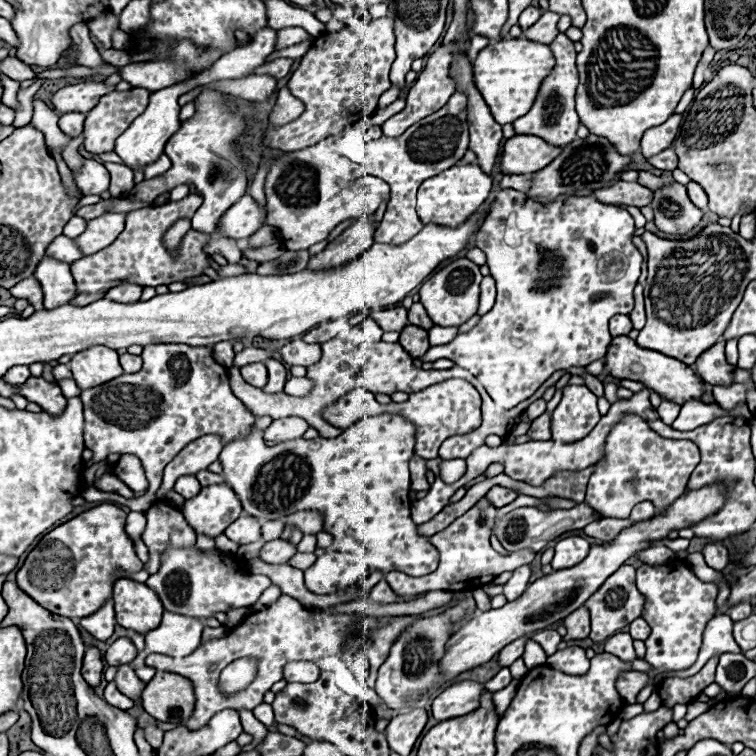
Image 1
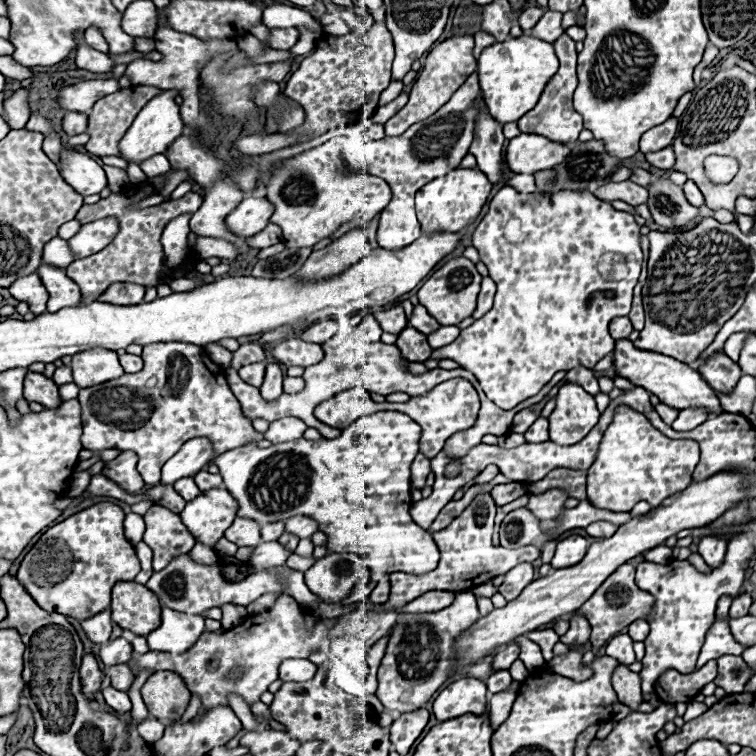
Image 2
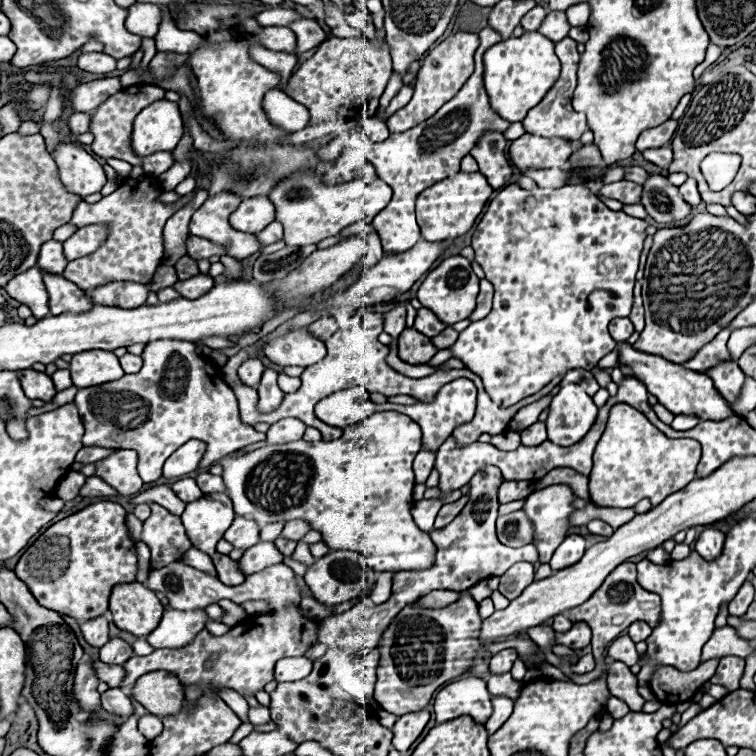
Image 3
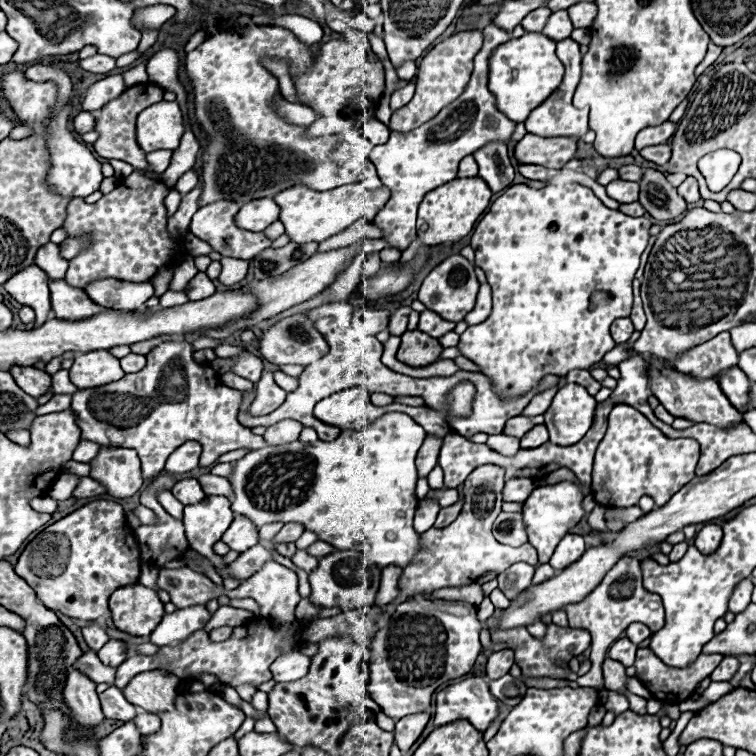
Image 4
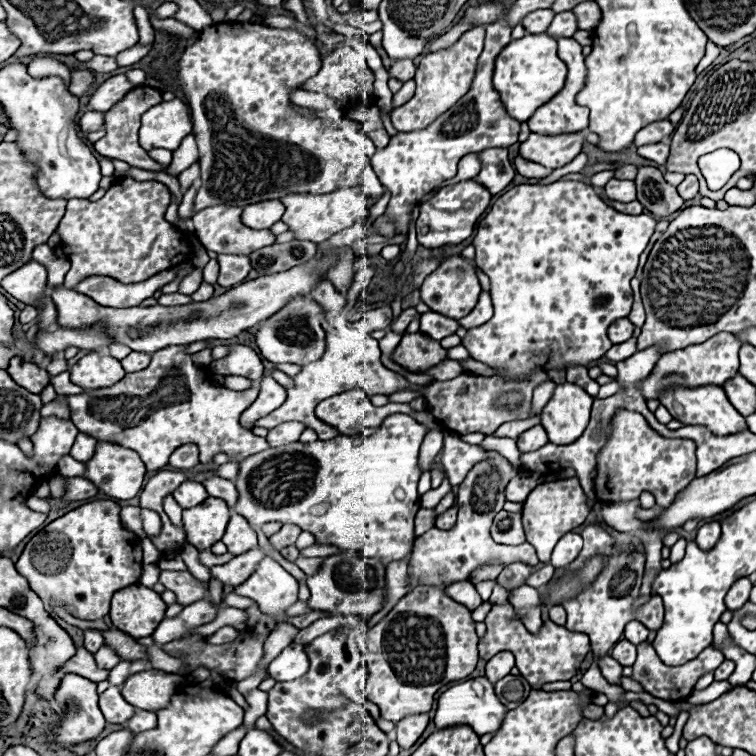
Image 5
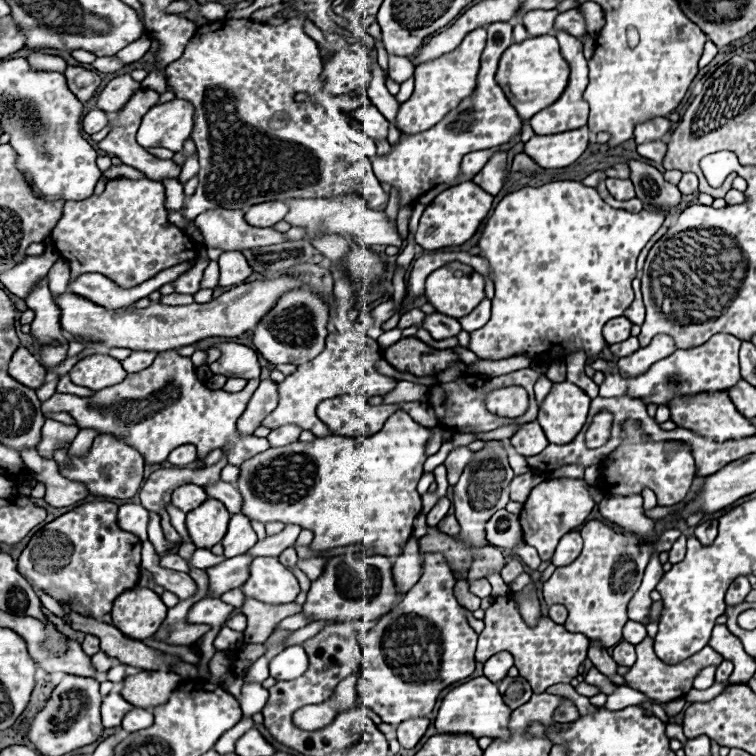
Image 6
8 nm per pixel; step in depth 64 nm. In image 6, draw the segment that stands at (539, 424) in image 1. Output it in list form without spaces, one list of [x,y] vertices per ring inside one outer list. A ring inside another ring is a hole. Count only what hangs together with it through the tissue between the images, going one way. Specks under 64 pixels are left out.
[[[532,422],[532,424],[524,424],[520,430],[514,432],[512,446],[516,448],[516,452],[520,456],[528,458],[528,456],[540,454],[548,446],[548,440],[546,440],[541,426],[536,422]]]

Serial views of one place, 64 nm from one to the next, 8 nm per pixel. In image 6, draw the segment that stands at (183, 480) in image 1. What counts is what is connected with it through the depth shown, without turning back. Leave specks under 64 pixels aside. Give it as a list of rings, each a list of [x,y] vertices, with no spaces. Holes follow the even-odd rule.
[[[184,484],[172,494],[172,506],[176,506],[182,512],[188,512],[196,506],[200,506],[208,498],[206,490],[196,484]]]

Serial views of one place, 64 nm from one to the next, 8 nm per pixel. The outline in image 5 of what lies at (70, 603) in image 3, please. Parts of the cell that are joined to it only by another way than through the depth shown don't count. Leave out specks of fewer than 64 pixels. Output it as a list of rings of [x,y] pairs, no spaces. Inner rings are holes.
[[[96,500],[56,518],[32,536],[16,562],[16,570],[28,580],[30,588],[42,598],[44,604],[62,606],[68,614],[82,620],[98,620],[110,612],[110,600],[118,590],[138,584],[142,574],[140,538],[120,524],[120,506],[116,502]]]

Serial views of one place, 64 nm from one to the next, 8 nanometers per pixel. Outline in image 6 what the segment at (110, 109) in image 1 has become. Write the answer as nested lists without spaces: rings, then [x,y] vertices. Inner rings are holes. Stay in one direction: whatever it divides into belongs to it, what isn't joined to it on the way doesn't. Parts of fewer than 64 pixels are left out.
[[[150,88],[138,90],[138,92],[126,102],[126,106],[116,114],[116,118],[114,118],[114,114],[112,114],[114,128],[112,128],[112,132],[110,132],[104,140],[98,142],[98,148],[100,148],[104,154],[108,154],[108,156],[118,156],[118,158],[122,160],[122,164],[140,170],[148,180],[154,180],[154,182],[162,182],[162,180],[168,180],[168,178],[176,178],[176,180],[178,180],[178,178],[180,178],[180,166],[178,166],[178,164],[174,164],[172,160],[160,162],[160,160],[156,160],[156,156],[148,154],[144,148],[140,148],[140,146],[136,144],[136,130],[138,130],[138,126],[140,126],[140,120],[142,120],[142,116],[144,116],[144,112],[148,112],[148,108],[152,108],[152,106],[156,104],[156,100],[158,100],[158,92],[156,92],[156,90],[150,90]]]

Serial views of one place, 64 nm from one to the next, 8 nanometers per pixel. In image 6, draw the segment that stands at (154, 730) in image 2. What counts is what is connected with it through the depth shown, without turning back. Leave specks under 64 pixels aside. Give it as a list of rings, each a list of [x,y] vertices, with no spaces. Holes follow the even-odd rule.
[[[134,708],[130,710],[124,720],[122,720],[122,730],[124,732],[136,732],[140,728],[148,728],[150,724],[154,722],[154,716],[150,710],[144,710],[144,708]]]

